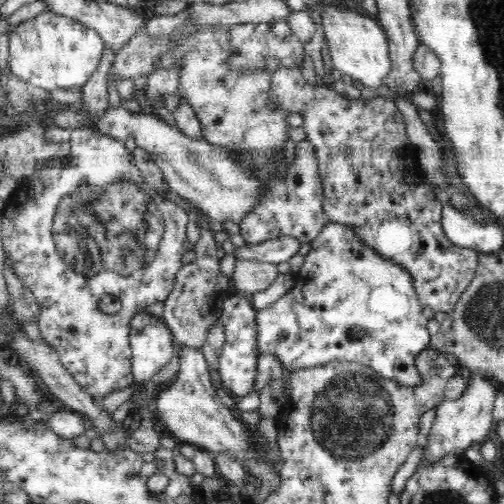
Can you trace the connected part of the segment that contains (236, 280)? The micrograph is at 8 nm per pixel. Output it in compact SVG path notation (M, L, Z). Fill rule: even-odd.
M237 260L231 274L231 282L234 292L249 297L250 294L268 287L278 274L279 270L275 264Z

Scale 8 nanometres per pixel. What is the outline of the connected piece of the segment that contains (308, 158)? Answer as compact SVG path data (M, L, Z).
M307 138L297 143L294 163L285 170L265 182L264 196L258 200L252 212L242 218L240 234L246 243L260 244L281 236L292 236L301 243L310 243L329 221L322 206L324 187L315 148Z

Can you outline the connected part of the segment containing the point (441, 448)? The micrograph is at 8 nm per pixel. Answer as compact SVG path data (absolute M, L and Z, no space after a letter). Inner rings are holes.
M473 372L466 391L456 400L444 400L436 406L436 419L424 446L422 462L440 462L440 458L448 454L464 455L470 447L478 447L488 440L490 428L494 424L493 409L500 388L480 372Z

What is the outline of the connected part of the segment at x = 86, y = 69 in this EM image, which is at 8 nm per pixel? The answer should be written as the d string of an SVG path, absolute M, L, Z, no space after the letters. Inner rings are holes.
M52 11L43 12L18 24L9 35L9 61L12 74L26 81L31 89L42 94L59 88L82 86L97 69L106 47L96 30L92 31L76 19L57 15Z

